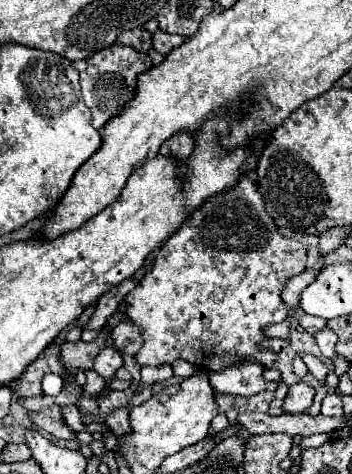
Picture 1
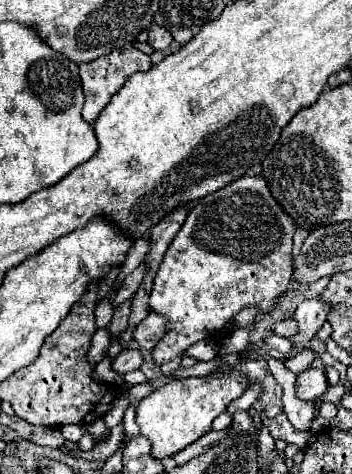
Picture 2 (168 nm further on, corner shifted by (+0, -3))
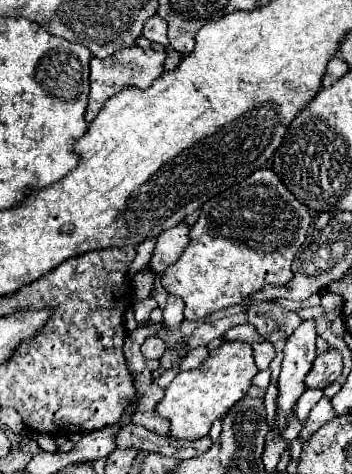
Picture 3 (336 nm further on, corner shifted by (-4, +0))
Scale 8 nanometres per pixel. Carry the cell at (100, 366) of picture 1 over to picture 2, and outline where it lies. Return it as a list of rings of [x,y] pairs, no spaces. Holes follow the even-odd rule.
[[[126,348],[112,360],[112,370],[118,374],[126,374],[138,370],[140,364],[142,364],[142,352],[136,348]]]

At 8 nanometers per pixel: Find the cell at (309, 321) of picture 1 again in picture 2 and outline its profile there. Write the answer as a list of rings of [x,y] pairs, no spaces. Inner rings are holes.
[[[288,318],[288,320],[278,322],[274,326],[274,332],[278,332],[278,336],[286,336],[286,338],[294,336],[294,332],[296,332],[296,320],[294,318]]]

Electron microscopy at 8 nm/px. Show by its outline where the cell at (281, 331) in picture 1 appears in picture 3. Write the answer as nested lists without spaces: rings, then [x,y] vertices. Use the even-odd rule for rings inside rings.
[[[196,347],[196,349],[192,349],[192,351],[184,357],[184,361],[180,363],[180,369],[182,369],[182,371],[194,369],[194,367],[198,367],[206,357],[208,357],[208,349],[206,349],[206,347]]]

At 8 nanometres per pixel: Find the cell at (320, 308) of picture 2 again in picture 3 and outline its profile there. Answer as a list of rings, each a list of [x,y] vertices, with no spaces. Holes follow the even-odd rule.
[[[312,319],[302,321],[302,325],[288,337],[284,347],[282,371],[278,377],[278,399],[276,399],[276,419],[272,431],[282,435],[288,427],[288,419],[294,415],[294,405],[300,393],[306,391],[304,377],[308,375],[316,359],[316,323]]]

